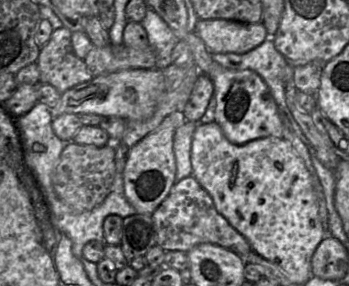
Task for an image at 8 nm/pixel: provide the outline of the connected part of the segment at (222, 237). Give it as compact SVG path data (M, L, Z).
M192 175L176 182L151 216L155 225L156 244L164 251L188 252L202 243L230 249L242 258L253 251L245 237L216 210L211 196Z

